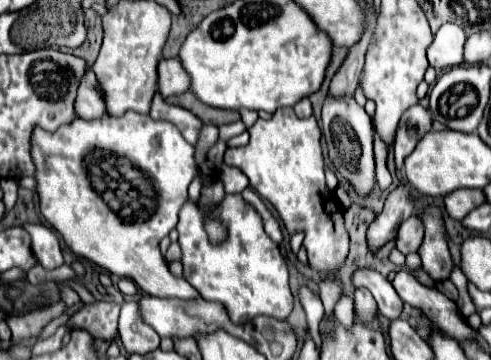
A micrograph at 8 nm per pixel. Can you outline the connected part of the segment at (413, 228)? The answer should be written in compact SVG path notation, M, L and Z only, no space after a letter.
M411 216L399 226L395 244L399 252L409 254L409 252L417 252L417 248L421 246L421 240L423 240L423 224L417 216Z

